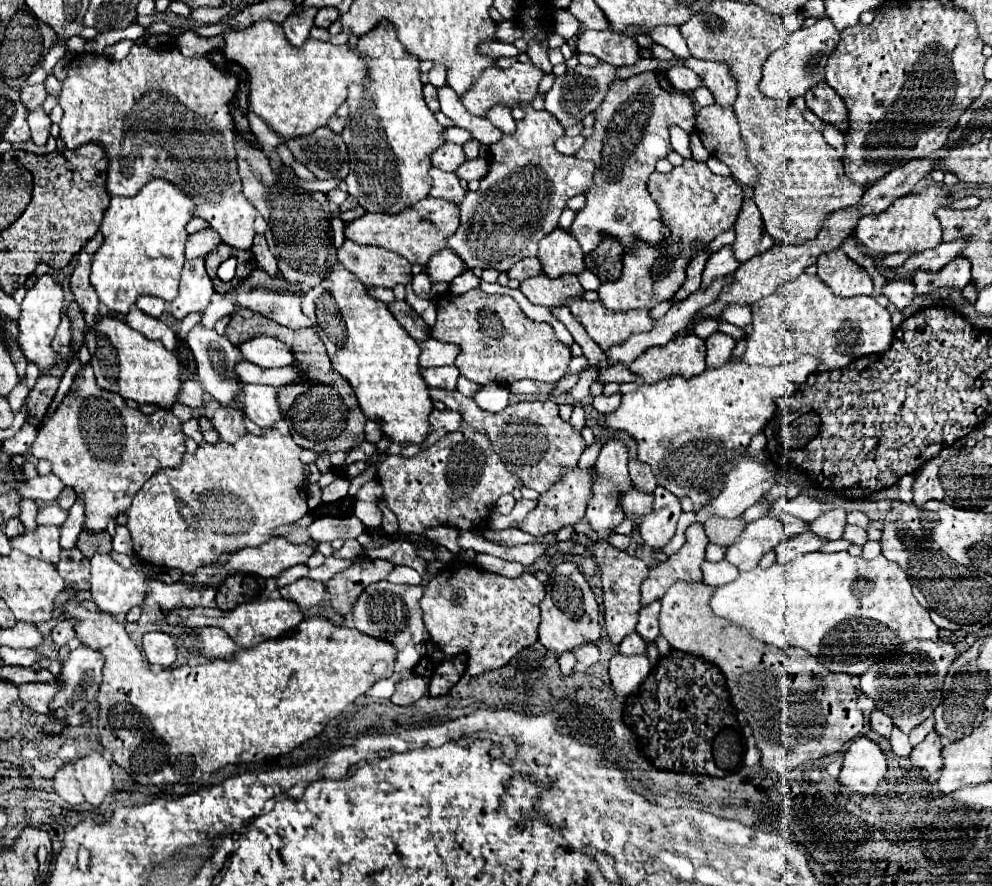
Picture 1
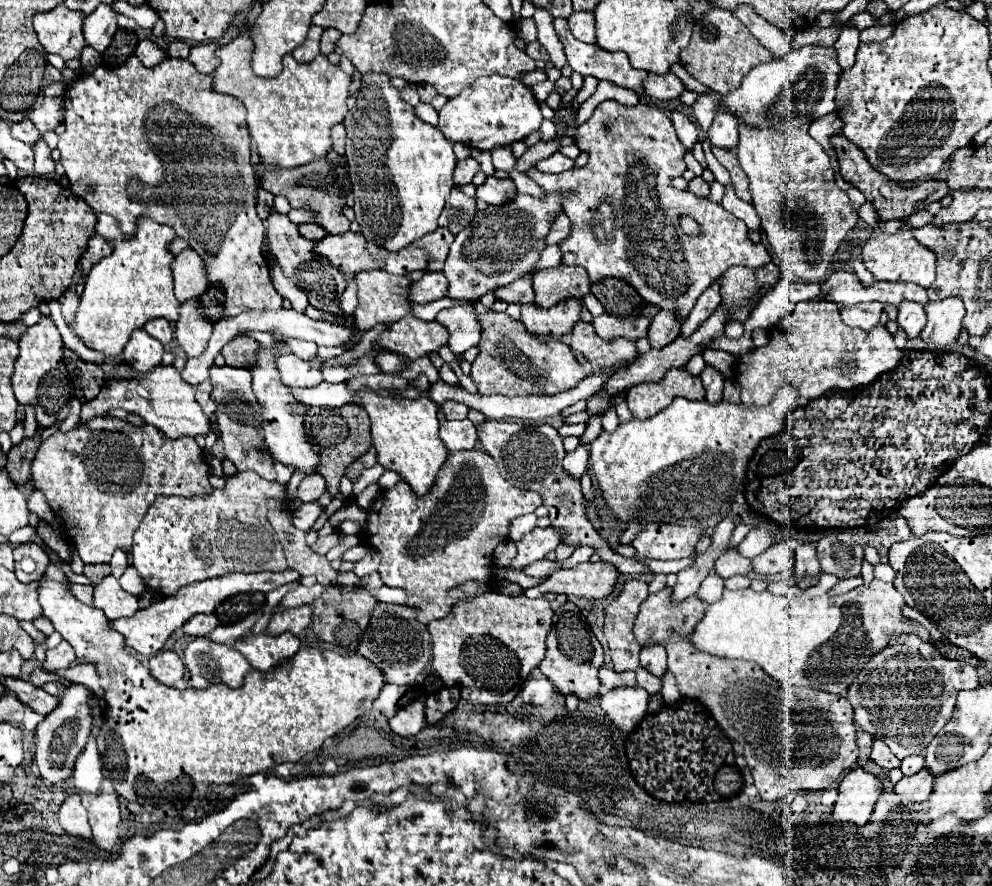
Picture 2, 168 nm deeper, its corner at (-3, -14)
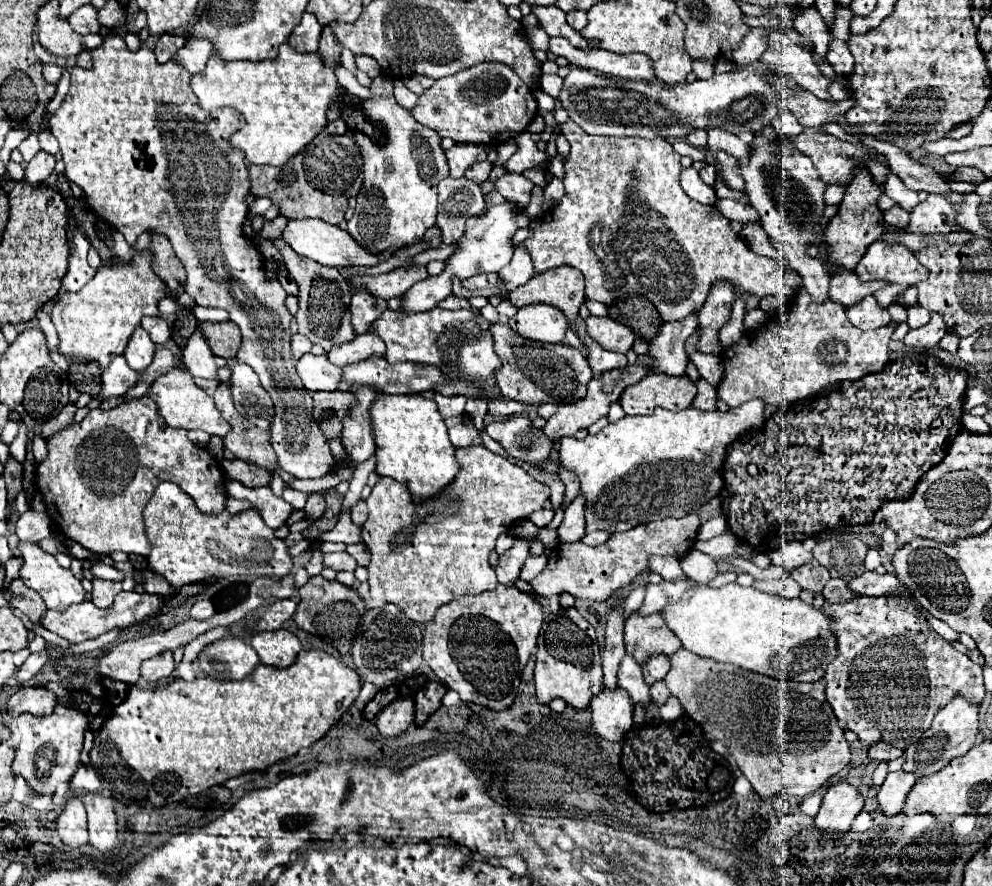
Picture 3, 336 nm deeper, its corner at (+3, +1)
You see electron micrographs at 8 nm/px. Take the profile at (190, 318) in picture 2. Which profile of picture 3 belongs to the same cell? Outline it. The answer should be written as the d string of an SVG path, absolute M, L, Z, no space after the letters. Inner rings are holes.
M195 329L195 333L187 339L183 347L183 363L187 371L193 377L205 377L205 379L219 379L217 377L217 365L211 355L211 347L203 335L201 329Z

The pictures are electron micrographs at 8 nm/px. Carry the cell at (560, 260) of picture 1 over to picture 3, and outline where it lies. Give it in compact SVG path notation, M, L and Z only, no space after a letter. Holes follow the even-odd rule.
M569 265L537 273L525 285L511 291L509 301L515 307L525 307L531 303L557 305L567 315L569 325L573 325L579 313L579 305L585 301L583 273Z

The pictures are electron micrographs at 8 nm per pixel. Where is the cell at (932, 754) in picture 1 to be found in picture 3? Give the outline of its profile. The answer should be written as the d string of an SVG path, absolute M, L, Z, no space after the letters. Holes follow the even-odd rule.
M895 771L889 773L885 783L879 787L879 795L877 801L881 805L881 811L885 815L895 815L903 809L905 799L911 791L911 787L915 785L915 781L919 779L917 773L907 773L907 771Z

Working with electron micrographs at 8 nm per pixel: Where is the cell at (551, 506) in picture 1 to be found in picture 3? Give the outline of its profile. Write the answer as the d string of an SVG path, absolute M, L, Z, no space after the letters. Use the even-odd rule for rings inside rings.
M515 537L511 549L507 549L507 551L499 557L499 563L497 563L497 567L495 567L495 573L497 573L499 583L513 585L513 583L519 579L519 571L521 571L525 559L529 557L529 545L531 545L529 539L525 539L525 537Z

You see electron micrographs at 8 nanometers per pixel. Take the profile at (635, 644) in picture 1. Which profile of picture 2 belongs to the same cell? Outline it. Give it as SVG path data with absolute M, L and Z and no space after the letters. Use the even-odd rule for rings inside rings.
M637 668L637 682L643 690L647 690L649 696L661 694L661 680L657 680L655 676L649 676L649 672L643 668Z

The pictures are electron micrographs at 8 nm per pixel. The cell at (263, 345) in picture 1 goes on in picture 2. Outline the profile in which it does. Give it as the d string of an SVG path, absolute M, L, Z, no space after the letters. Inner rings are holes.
M279 354L277 356L277 370L285 386L295 388L313 388L323 382L321 370L313 368L309 362L299 360L293 354Z

